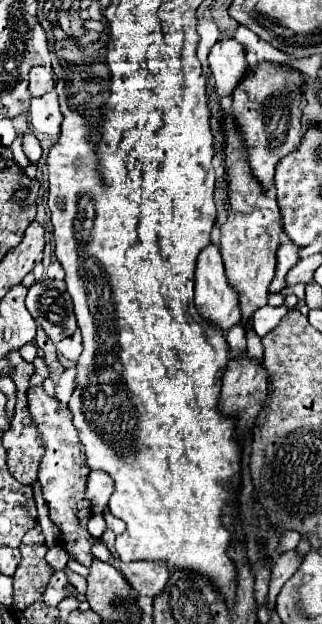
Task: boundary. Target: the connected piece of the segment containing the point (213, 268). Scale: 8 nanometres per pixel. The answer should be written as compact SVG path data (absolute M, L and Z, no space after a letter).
M210 243L208 247L204 247L200 251L200 255L198 255L198 265L196 265L196 295L194 295L194 301L196 301L196 307L202 313L202 317L208 319L208 321L212 321L212 323L216 323L224 331L242 319L240 305L238 305L238 291L228 283L220 249L214 243Z

